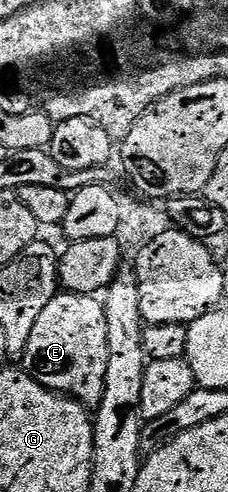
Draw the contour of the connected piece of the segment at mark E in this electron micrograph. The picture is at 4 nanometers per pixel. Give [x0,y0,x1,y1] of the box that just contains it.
[23,293,108,397]

